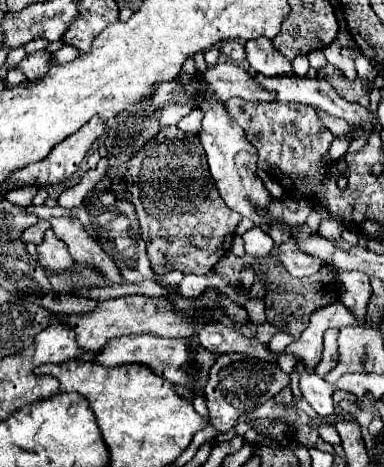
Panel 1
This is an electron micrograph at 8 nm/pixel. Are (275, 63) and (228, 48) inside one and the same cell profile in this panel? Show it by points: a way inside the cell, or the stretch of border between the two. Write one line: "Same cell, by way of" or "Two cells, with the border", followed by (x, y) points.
Two cells, with the border (244, 42), (245, 49), (247, 50), (247, 60)

